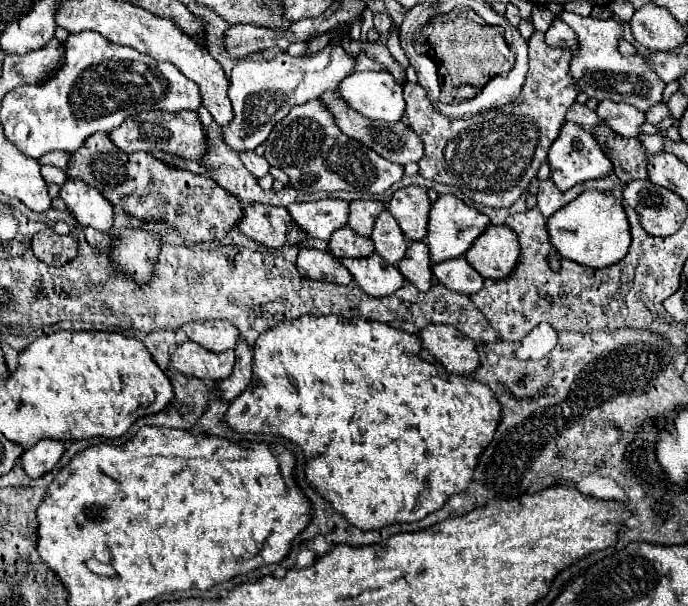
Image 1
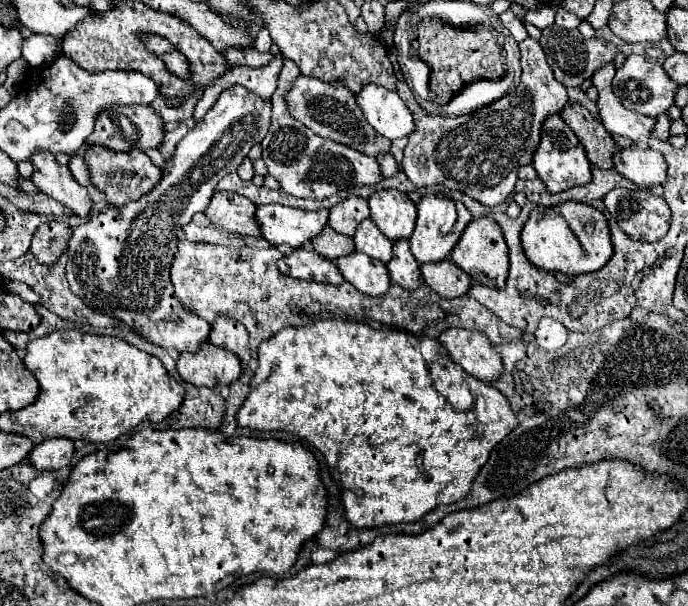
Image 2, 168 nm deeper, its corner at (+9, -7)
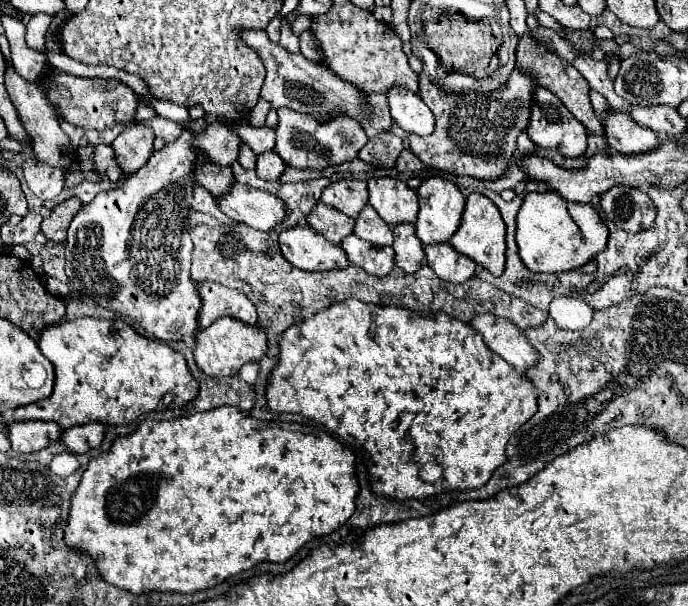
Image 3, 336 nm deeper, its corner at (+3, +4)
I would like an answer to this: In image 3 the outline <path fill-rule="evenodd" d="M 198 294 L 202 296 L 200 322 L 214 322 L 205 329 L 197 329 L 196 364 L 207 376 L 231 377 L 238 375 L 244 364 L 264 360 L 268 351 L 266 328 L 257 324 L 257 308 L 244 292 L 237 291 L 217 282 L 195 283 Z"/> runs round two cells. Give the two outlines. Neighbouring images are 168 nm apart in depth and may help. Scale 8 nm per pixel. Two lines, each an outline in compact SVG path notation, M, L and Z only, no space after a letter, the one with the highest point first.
M212 281L195 283L195 286L202 296L202 314L198 316L200 322L214 322L230 315L245 324L257 324L257 308L244 292Z
M230 315L221 317L208 328L197 329L197 331L197 346L194 349L195 363L207 376L231 377L238 375L238 371L244 364L264 360L266 351L268 351L265 327L258 324L245 324Z

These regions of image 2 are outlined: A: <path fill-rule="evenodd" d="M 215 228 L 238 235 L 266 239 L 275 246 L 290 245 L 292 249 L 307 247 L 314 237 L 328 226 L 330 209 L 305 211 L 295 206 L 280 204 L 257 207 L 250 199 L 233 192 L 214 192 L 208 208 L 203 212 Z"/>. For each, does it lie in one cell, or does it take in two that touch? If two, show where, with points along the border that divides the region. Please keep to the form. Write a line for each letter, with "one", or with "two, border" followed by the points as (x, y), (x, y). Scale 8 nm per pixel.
A: two, border (257, 207), (255, 218), (261, 237)

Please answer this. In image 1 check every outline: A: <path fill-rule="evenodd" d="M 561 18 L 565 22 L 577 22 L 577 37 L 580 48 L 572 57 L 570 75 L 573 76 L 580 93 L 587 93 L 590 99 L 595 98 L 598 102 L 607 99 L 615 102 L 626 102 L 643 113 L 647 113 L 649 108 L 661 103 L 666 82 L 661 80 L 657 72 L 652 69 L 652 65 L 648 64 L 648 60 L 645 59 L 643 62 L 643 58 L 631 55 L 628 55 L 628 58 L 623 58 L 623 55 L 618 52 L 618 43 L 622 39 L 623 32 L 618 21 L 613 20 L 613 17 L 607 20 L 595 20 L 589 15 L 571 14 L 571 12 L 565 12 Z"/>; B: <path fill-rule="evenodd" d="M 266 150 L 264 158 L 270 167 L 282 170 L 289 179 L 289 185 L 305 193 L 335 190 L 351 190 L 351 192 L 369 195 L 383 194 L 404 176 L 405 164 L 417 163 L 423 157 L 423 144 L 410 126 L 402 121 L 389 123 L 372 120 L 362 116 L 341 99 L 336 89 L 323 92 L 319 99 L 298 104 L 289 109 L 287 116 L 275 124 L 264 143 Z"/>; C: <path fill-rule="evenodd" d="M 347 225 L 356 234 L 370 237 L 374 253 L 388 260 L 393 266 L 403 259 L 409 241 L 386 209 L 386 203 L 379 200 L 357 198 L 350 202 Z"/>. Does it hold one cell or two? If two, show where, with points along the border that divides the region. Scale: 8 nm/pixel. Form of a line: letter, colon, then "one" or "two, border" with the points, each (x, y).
A: one
B: two, border (319, 99), (332, 117), (333, 122), (345, 134), (357, 139), (385, 158), (402, 166)
C: two, border (385, 209), (373, 221), (372, 229), (369, 233), (370, 236)

